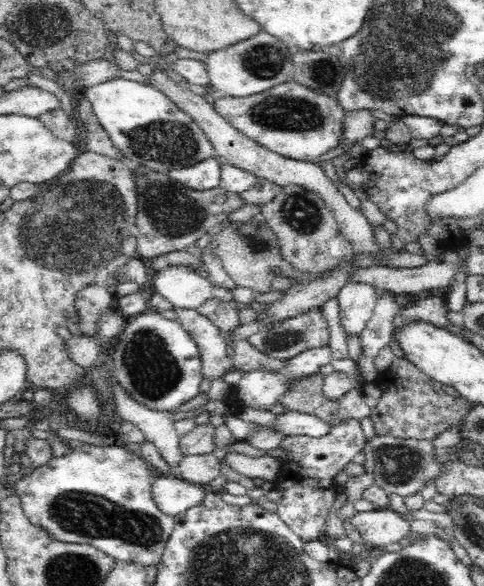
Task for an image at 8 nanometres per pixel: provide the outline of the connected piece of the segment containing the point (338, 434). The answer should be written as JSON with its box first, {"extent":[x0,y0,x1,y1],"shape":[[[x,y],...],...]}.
{"extent":[275,417,366,542],"shape":[[[347,417],[346,422],[333,425],[327,436],[313,438],[307,435],[289,435],[280,442],[279,448],[287,452],[287,458],[279,471],[275,486],[275,490],[283,496],[277,502],[277,514],[303,542],[319,539],[323,534],[327,514],[333,508],[333,500],[337,498],[337,486],[333,478],[352,461],[355,454],[363,450],[366,440],[360,421]]]}

